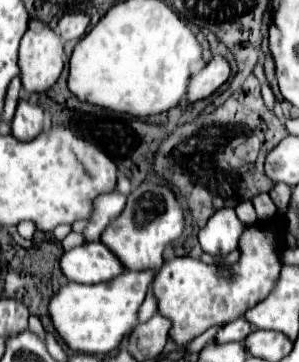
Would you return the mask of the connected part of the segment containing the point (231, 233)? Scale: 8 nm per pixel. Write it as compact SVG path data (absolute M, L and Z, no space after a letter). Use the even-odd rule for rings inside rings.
M222 208L208 218L206 226L200 228L198 240L204 252L208 254L228 254L238 248L238 238L244 230L244 224L238 220L232 208Z

